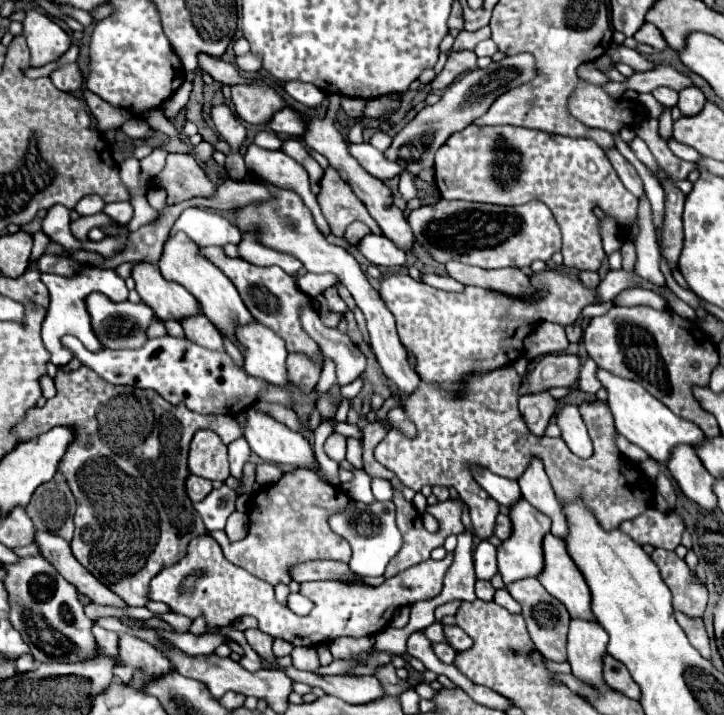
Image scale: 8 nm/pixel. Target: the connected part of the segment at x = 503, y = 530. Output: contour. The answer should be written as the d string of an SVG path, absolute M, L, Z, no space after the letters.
M500 514L496 518L496 536L500 540L508 540L510 538L510 518L507 515Z

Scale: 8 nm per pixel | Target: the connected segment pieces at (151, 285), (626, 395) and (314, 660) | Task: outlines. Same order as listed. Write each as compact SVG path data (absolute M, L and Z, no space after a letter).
M138 264L132 270L136 290L160 320L184 320L186 316L198 316L200 308L196 298L180 284L162 278L154 264Z
M598 370L596 376L602 382L602 386L608 390L608 400L606 402L610 406L610 410L612 410L618 432L626 440L630 440L632 444L636 444L644 452L648 452L650 458L666 464L670 460L670 456L672 456L672 450L678 444L700 446L706 440L706 434L698 426L694 426L692 422L676 416L668 406L664 406L658 398L654 398L650 392L646 392L634 380L614 376L612 372L606 372L606 370Z
M295 647L290 655L292 664L299 670L314 671L320 667L315 647Z

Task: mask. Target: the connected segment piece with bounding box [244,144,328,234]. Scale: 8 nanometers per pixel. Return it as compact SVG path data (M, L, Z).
M250 144L244 154L244 162L246 162L250 176L260 178L276 188L294 190L296 194L300 194L304 204L312 210L318 230L328 234L328 224L320 212L316 196L310 192L308 174L296 160L292 160L290 156L286 156L280 150L266 150L256 144Z

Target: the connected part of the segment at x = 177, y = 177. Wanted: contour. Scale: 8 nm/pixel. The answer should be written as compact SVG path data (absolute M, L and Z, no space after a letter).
M168 154L164 170L152 180L152 186L160 186L168 192L168 206L196 196L210 198L216 192L214 182L188 154Z

